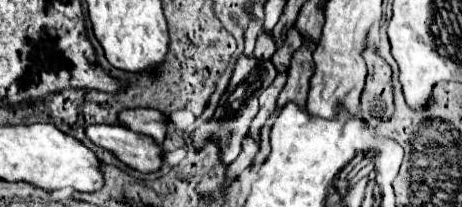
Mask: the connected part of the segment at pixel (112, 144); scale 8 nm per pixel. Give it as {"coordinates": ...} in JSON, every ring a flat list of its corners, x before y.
{"coordinates":[[91,124,85,128,87,138,111,152,125,166,139,172,155,172,161,170,161,146,151,142,151,138,139,138,131,130,123,126,107,126,107,124]]}

